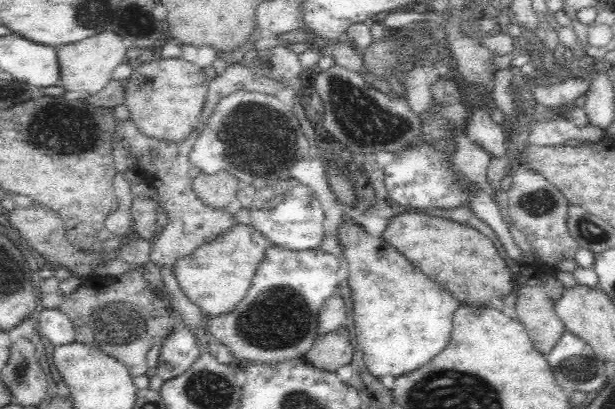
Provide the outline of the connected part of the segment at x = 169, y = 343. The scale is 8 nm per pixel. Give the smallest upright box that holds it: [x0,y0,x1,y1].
[155,327,201,382]

